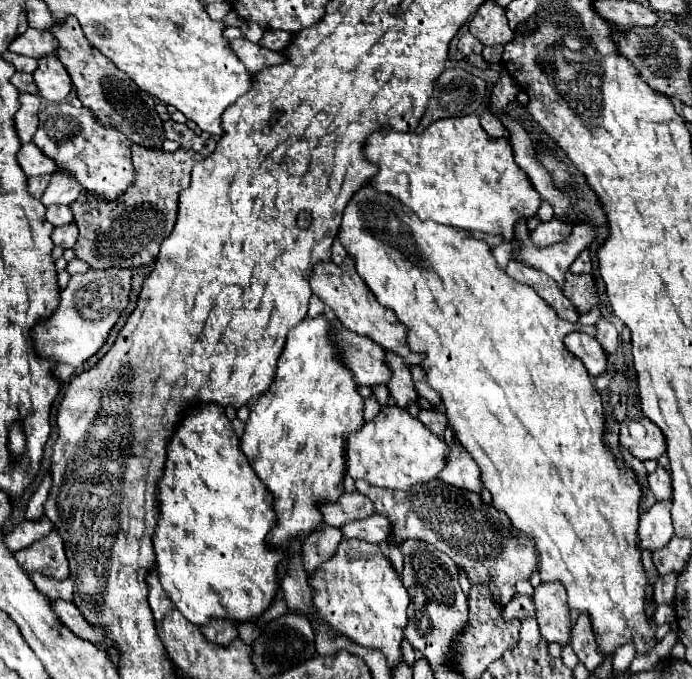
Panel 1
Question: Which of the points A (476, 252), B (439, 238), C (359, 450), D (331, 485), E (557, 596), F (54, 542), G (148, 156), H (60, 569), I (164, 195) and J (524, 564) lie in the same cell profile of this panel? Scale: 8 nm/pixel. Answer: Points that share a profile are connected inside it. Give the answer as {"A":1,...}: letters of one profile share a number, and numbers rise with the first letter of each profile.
{"A":1,"B":1,"C":2,"D":3,"E":4,"F":5,"G":6,"H":5,"I":6,"J":7}

